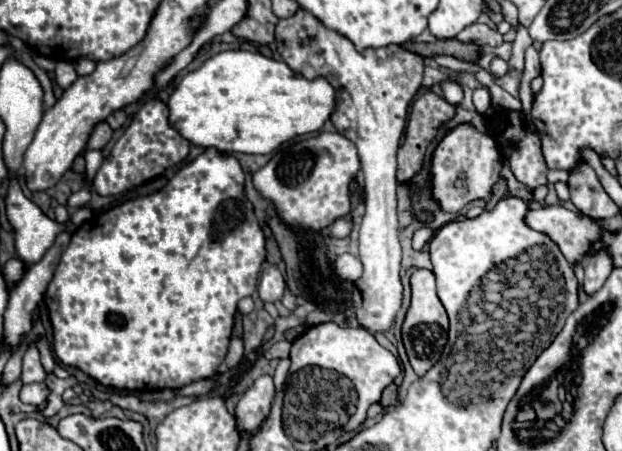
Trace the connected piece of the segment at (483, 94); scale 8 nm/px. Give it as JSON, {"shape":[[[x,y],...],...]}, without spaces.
{"shape":[[[475,89],[473,91],[473,103],[477,107],[479,113],[485,113],[491,107],[491,99],[489,99],[489,91],[487,89]]]}

